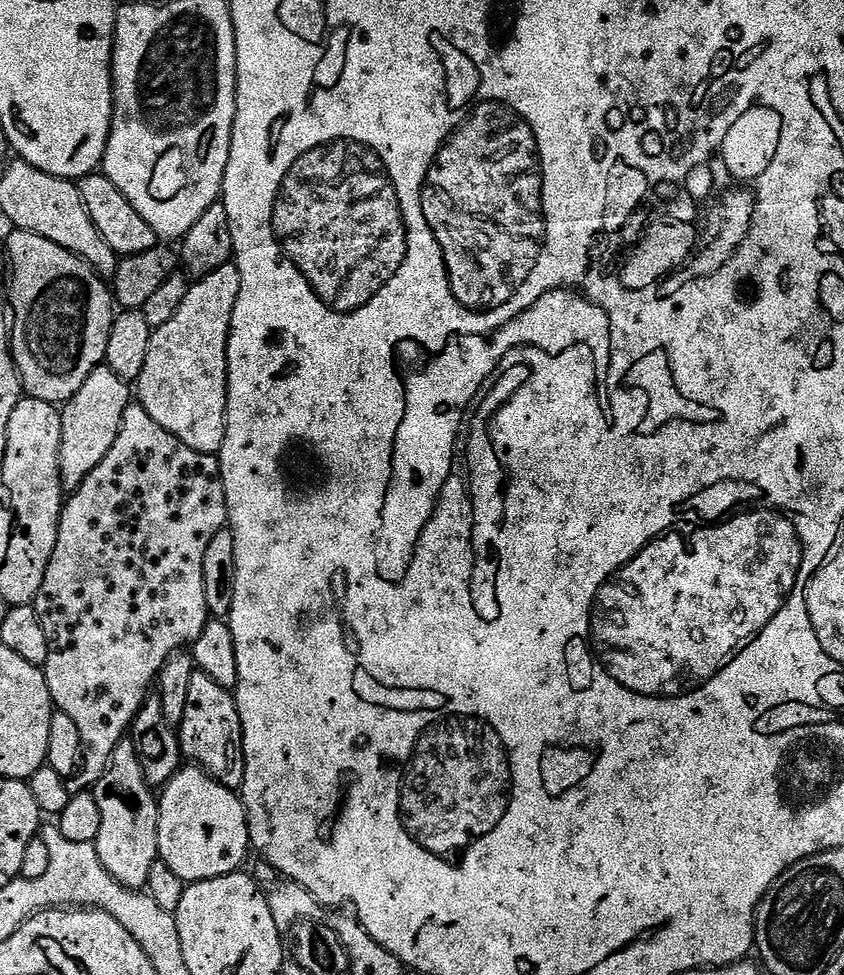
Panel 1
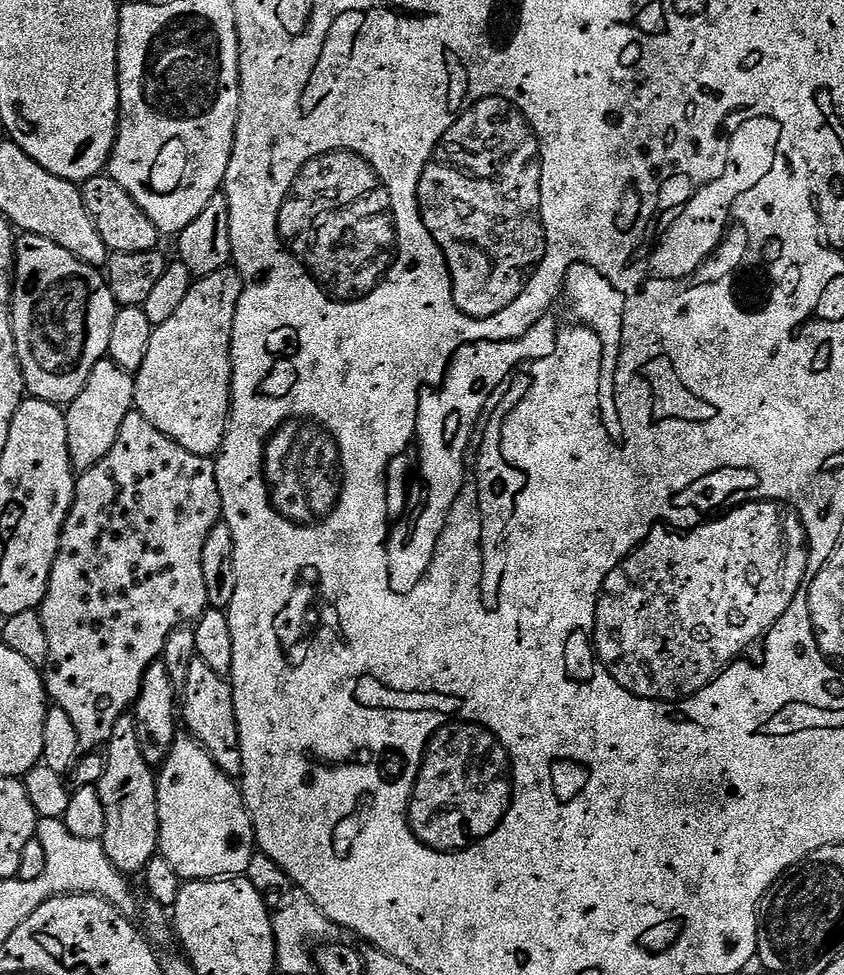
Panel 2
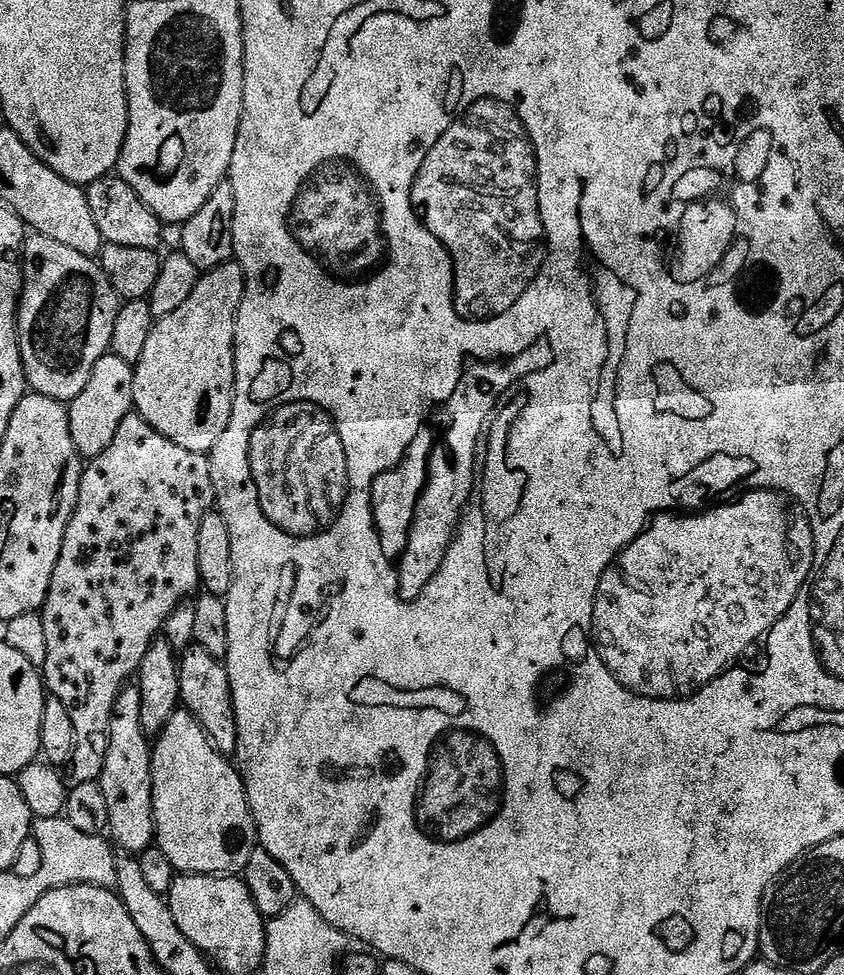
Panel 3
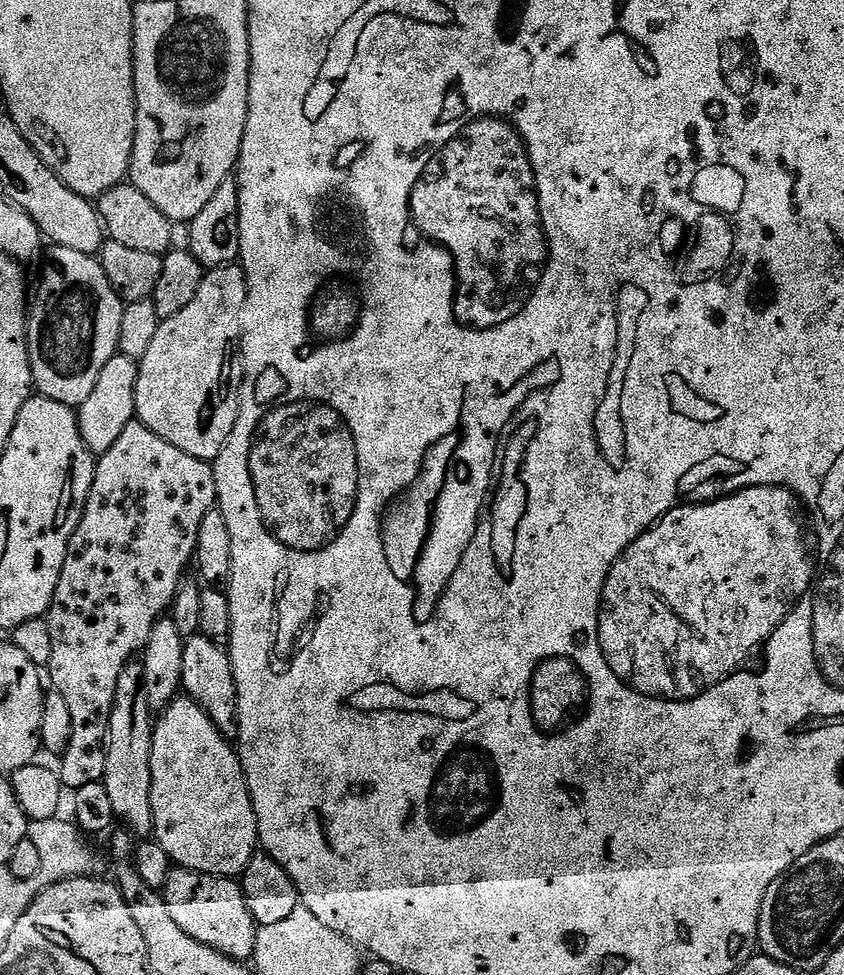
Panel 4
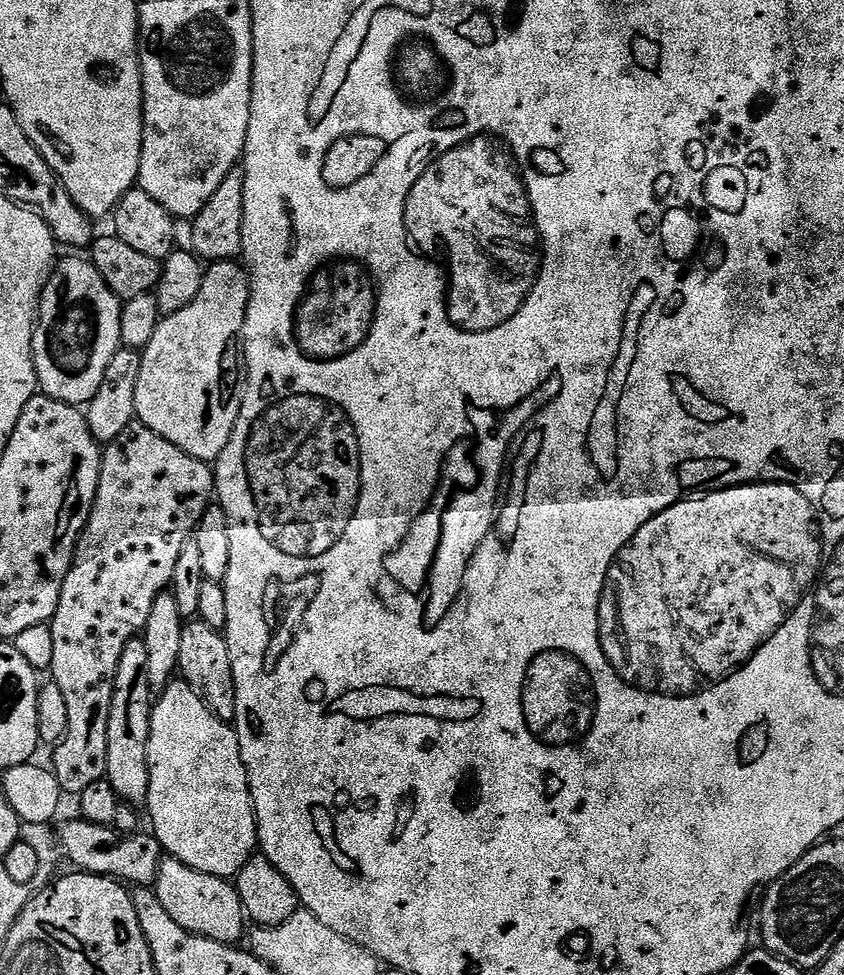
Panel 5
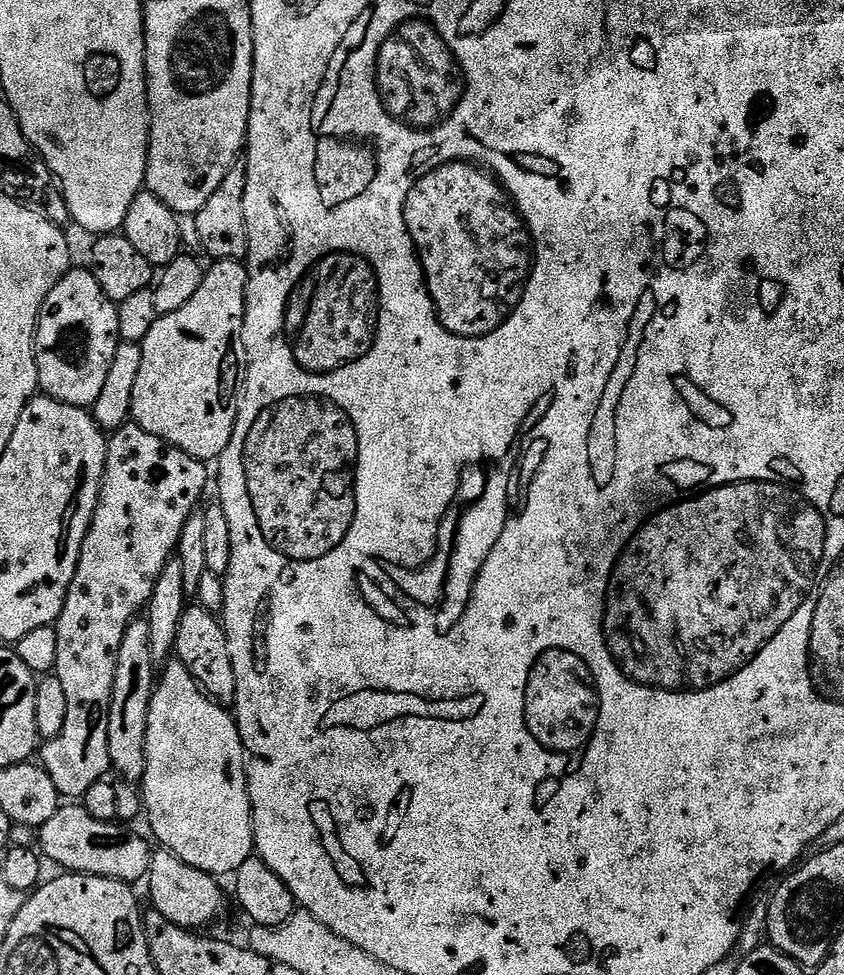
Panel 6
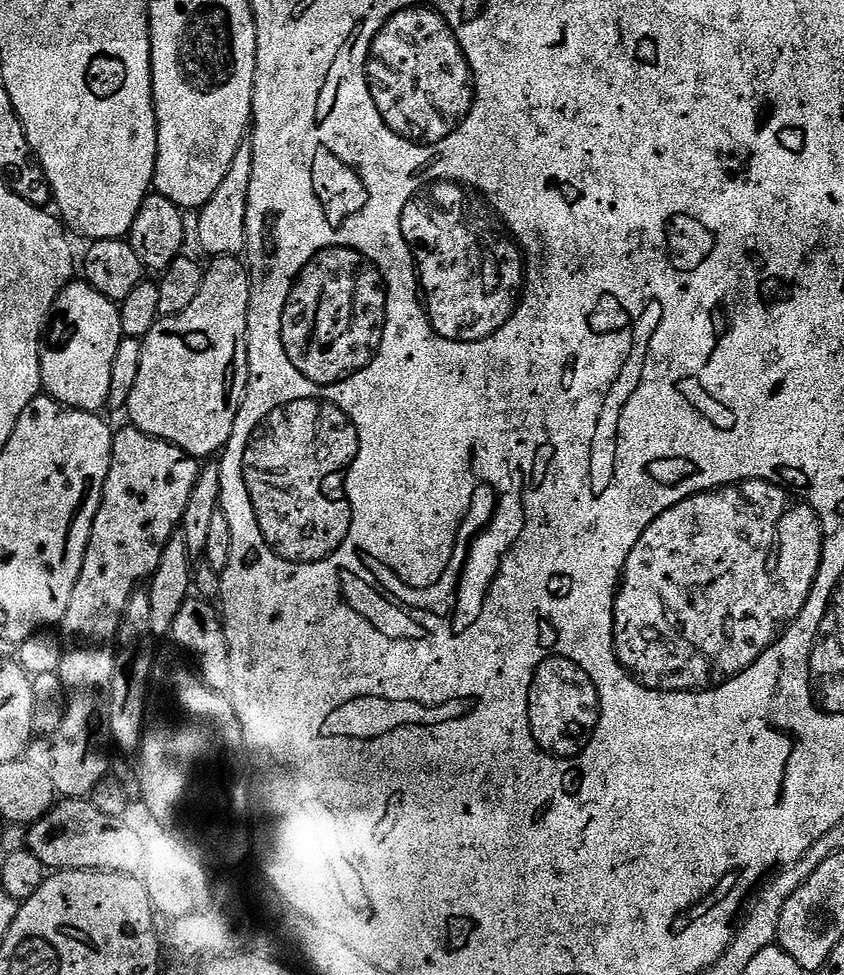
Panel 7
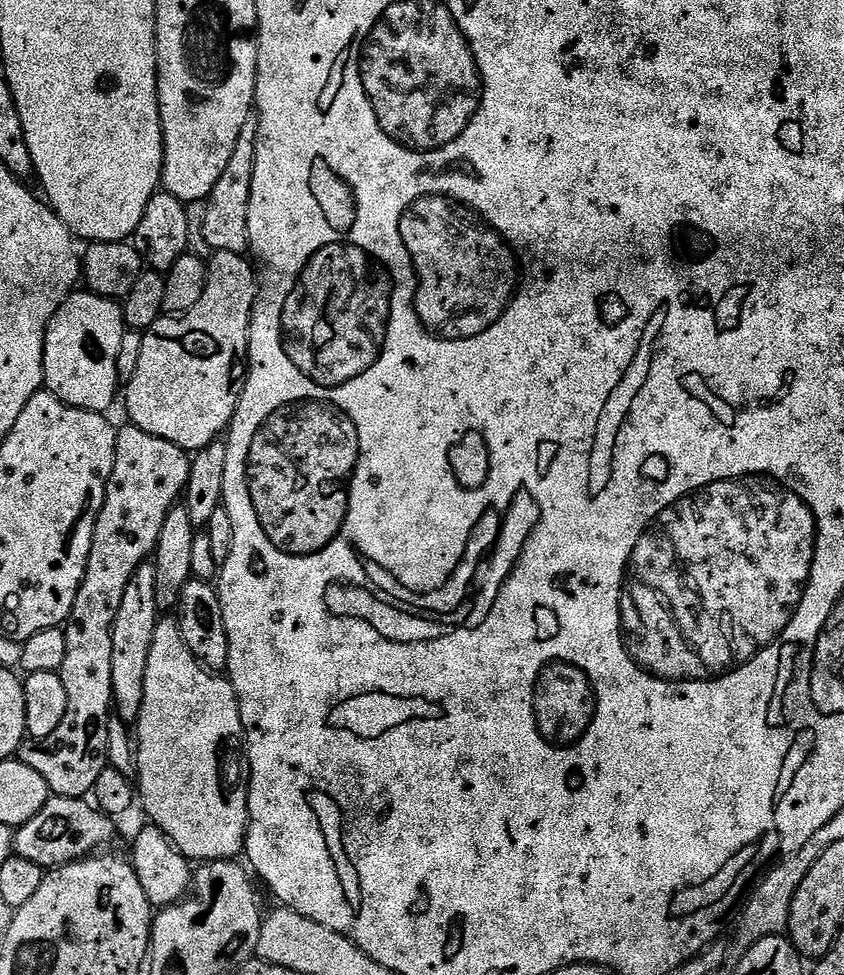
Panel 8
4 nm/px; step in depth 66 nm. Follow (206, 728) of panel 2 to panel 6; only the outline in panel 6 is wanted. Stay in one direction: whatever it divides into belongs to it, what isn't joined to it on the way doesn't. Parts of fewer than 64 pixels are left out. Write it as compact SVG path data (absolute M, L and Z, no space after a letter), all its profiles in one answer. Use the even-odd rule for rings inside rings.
M199 606L185 607L182 618L178 622L174 656L175 659L182 661L186 670L190 670L190 674L196 679L196 683L200 685L202 691L211 700L225 706L235 705L236 679L230 658L228 635L224 633L224 625L217 613Z

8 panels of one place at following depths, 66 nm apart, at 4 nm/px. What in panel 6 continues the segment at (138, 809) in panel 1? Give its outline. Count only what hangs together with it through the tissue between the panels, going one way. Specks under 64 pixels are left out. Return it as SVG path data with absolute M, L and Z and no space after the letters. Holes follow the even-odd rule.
M137 618L126 630L122 646L118 646L118 662L114 674L114 690L110 706L110 762L128 782L140 782L146 770L146 726L148 703L152 700L154 685L158 680L158 662L150 646L150 626L147 619Z

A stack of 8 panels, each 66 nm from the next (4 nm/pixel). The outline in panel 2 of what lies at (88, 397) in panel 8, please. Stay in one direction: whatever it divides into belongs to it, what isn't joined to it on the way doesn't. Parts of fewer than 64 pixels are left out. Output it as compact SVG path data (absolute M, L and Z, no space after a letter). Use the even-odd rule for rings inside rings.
M21 235L16 242L16 262L14 265L14 279L12 282L12 325L14 326L14 338L16 339L16 349L20 359L20 369L24 375L24 386L29 397L45 400L51 404L67 406L86 386L86 378L90 378L90 370L99 360L105 359L110 346L110 329L114 326L114 318L118 311L118 305L114 294L110 290L105 273L99 268L91 268L86 262L82 262L70 250L66 250L56 243L50 242L50 238L38 238L37 236Z

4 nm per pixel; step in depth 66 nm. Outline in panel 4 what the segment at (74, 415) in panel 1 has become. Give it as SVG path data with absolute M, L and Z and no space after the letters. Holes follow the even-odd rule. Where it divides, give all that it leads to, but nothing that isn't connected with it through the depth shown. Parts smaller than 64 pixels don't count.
M115 355L102 366L102 374L98 374L98 382L94 386L94 391L86 402L82 402L78 409L78 419L80 421L80 433L82 442L94 454L103 454L118 442L122 430L131 420L137 419L136 414L136 383L140 365L137 361L131 360L128 356Z

